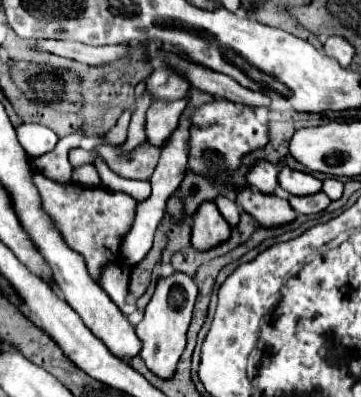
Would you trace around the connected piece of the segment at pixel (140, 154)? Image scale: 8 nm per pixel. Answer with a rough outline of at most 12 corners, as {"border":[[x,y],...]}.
{"border":[[145,142],[129,156],[97,146],[115,174],[149,180],[163,150]]}

